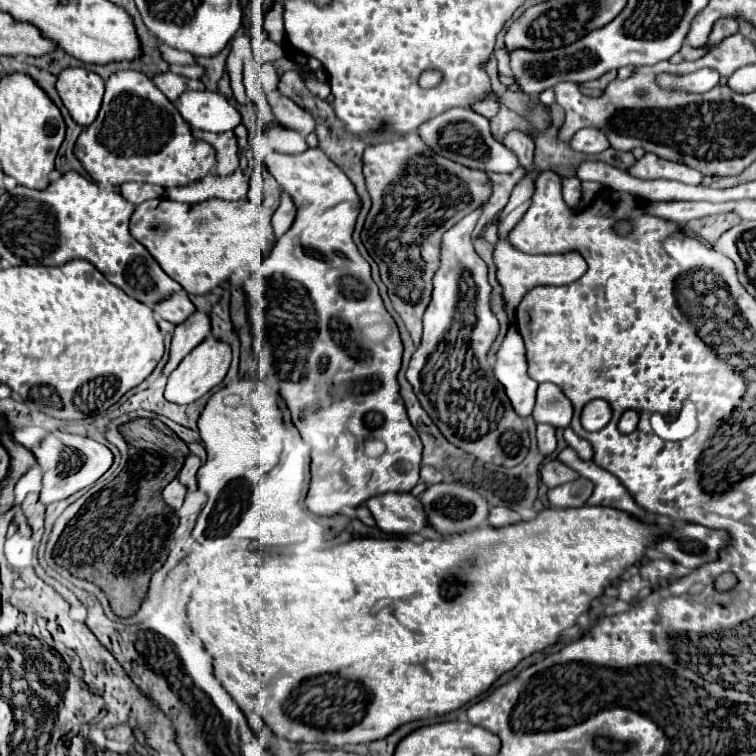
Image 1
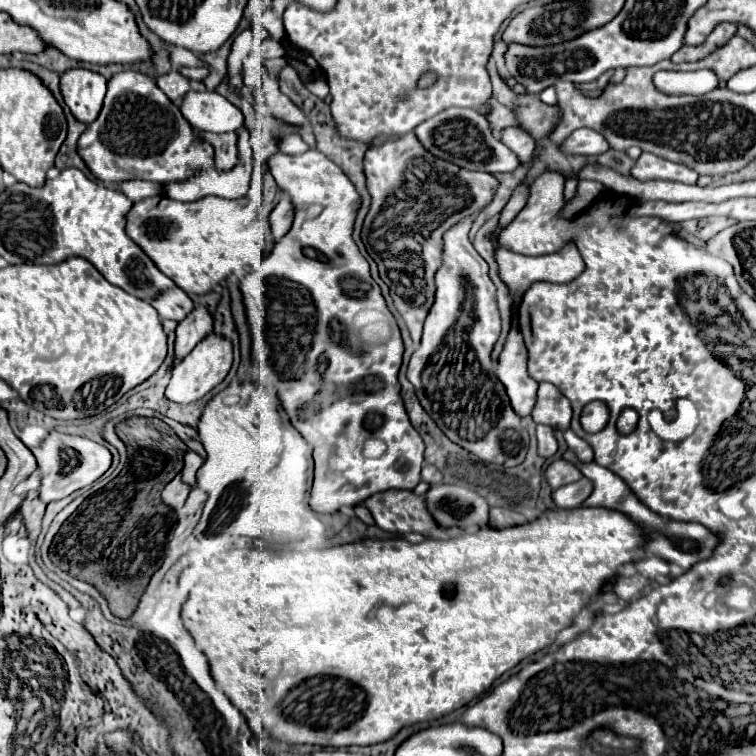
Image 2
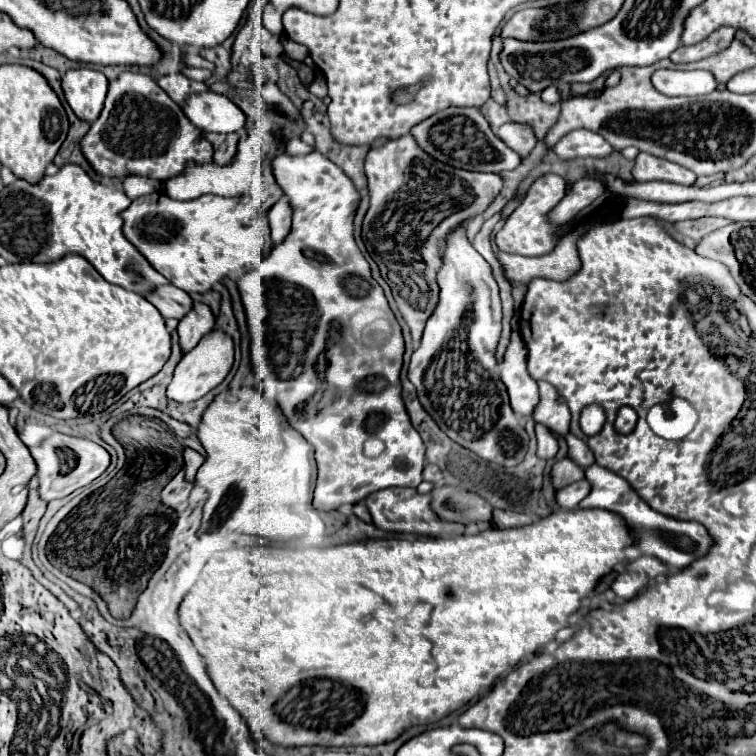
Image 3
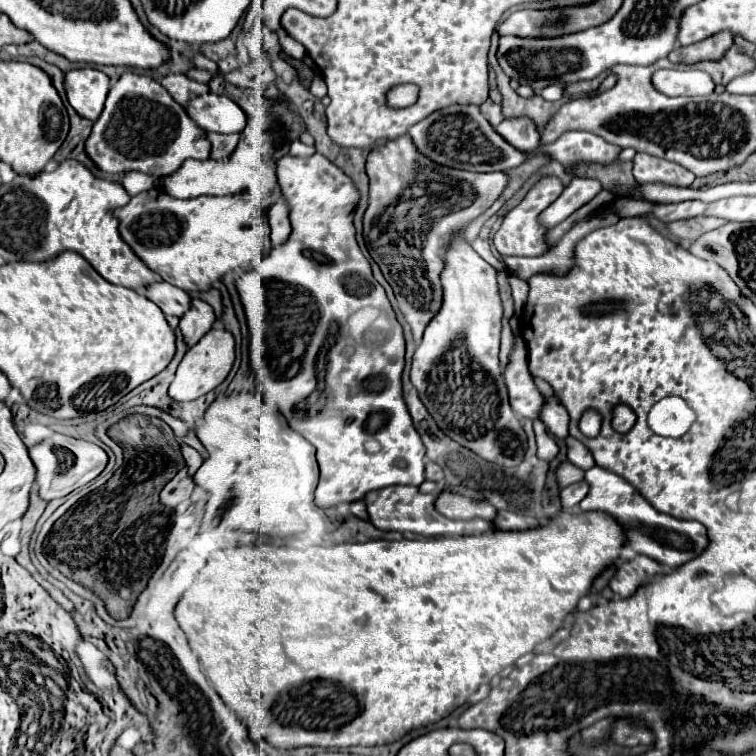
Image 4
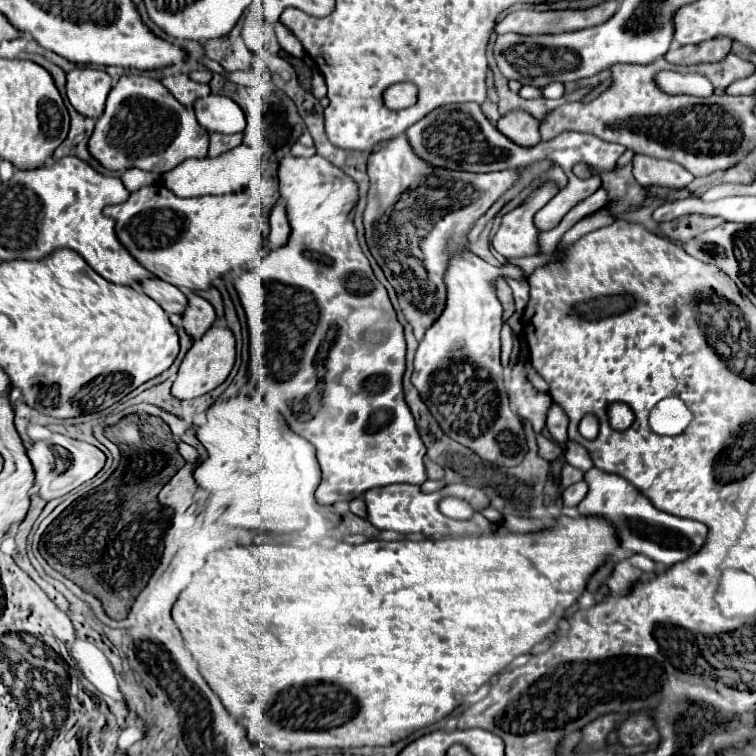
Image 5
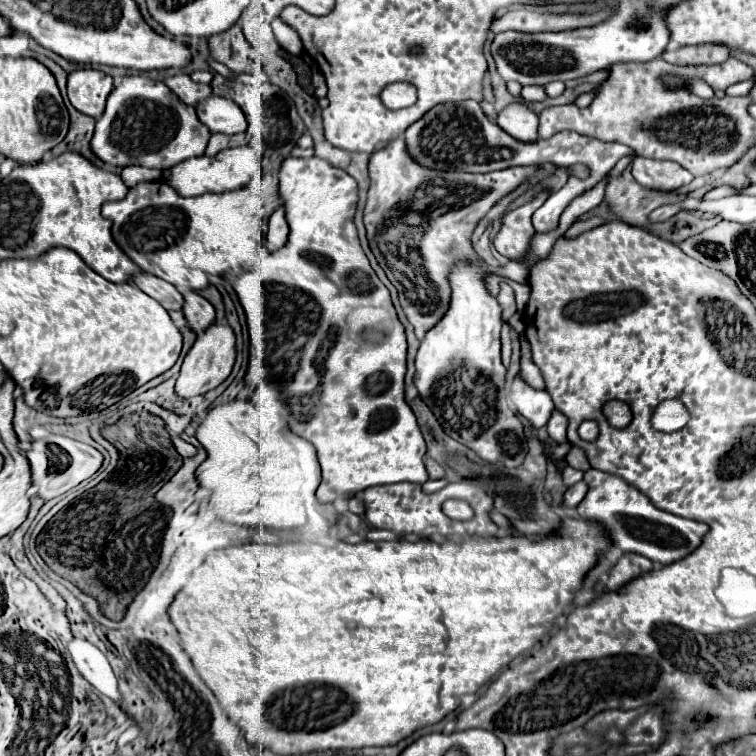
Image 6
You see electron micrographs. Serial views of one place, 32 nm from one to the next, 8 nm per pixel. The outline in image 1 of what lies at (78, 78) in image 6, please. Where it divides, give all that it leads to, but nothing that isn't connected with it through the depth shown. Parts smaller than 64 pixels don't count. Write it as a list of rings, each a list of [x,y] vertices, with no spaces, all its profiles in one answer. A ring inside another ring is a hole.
[[[66,68],[58,74],[56,88],[74,122],[88,126],[96,120],[104,96],[104,80],[98,74],[86,68]]]

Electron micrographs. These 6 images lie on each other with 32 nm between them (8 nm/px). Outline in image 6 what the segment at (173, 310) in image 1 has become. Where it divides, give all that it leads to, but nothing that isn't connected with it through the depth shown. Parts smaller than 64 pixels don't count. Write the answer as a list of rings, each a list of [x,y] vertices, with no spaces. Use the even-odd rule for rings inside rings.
[[[140,272],[140,274],[132,274],[130,278],[142,292],[146,292],[148,296],[152,296],[154,300],[158,300],[168,312],[172,310],[182,310],[182,294],[168,282],[156,278],[156,276],[150,276],[146,272]]]

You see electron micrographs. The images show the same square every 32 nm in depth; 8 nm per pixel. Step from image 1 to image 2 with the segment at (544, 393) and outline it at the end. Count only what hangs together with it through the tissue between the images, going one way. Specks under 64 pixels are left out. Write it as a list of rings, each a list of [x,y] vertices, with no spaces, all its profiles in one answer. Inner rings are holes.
[[[540,382],[538,402],[532,410],[532,418],[536,424],[546,424],[564,432],[570,426],[572,408],[570,402],[560,394],[560,390],[554,384]]]

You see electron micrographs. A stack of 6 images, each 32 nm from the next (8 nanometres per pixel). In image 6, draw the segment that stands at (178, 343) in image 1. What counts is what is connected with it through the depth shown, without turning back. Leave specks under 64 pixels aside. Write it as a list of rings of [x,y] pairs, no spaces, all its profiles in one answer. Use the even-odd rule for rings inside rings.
[[[194,290],[182,292],[182,294],[184,294],[184,310],[182,312],[188,320],[188,326],[194,332],[206,330],[214,322],[214,306]]]

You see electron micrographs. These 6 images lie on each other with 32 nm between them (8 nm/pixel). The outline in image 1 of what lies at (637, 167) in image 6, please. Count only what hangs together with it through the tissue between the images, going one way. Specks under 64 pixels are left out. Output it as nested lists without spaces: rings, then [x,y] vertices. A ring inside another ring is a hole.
[[[644,154],[640,160],[634,162],[634,166],[628,170],[629,174],[643,180],[667,179],[678,180],[690,185],[700,185],[702,174],[686,164],[670,162],[664,158],[658,158],[656,154]]]

